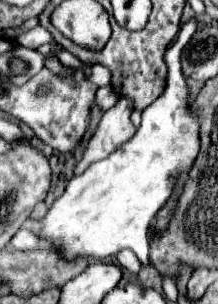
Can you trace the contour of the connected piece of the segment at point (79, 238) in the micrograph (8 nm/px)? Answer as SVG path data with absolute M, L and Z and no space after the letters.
M192 18L187 23L182 24L174 46L170 46L164 54L164 62L168 66L168 84L164 94L152 102L144 112L142 112L142 124L138 128L138 132L124 142L118 150L114 150L110 156L106 156L104 160L98 160L94 164L90 164L86 168L86 172L82 172L80 176L74 176L64 194L52 202L52 206L48 208L48 212L38 220L40 228L36 232L36 236L40 238L40 242L52 250L56 250L64 260L76 260L80 256L84 256L86 260L104 260L104 258L112 258L116 256L120 250L128 248L132 250L138 260L142 262L142 266L150 266L150 242L148 242L148 230L150 224L156 216L156 212L162 208L162 204L166 204L166 200L170 198L172 186L176 182L176 178L184 176L188 172L188 166L192 166L198 148L200 148L200 140L198 140L198 122L196 118L188 112L188 88L184 82L184 76L181 72L181 54L190 38L197 30L197 19Z

